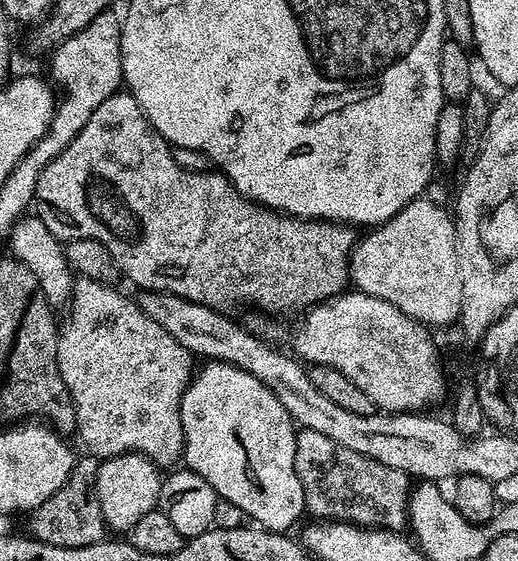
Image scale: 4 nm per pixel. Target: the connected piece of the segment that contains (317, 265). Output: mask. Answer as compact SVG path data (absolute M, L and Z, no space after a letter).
M118 93L107 97L107 101L103 101L103 105L95 109L95 113L91 113L91 121L87 121L87 125L79 129L75 141L71 141L71 145L67 145L67 149L63 149L49 162L47 169L39 173L35 196L36 214L43 221L43 225L51 229L56 239L99 241L107 249L107 253L111 253L111 257L117 263L118 272L124 278L126 275L135 286L145 287L141 289L146 292L178 295L184 299L190 299L192 303L201 303L204 307L211 307L222 313L228 312L230 310L228 307L241 307L244 303L249 307L258 307L269 315L293 315L296 311L304 313L310 307L315 307L318 303L342 294L350 286L349 257L353 254L355 246L352 226L328 219L298 219L295 215L287 215L273 211L269 207L263 207L259 203L252 203L233 188L232 181L226 175L222 175L220 170L184 171L177 164L177 159L173 154L175 154L174 148L151 126L149 118L143 113L134 95Z

